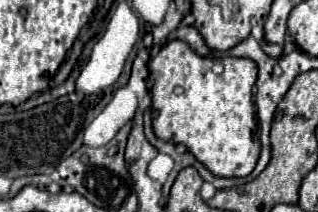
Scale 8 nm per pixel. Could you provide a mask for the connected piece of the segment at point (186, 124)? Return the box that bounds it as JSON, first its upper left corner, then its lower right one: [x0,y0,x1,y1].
[147,39,259,177]

